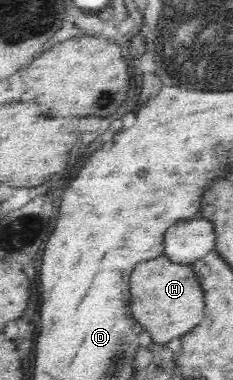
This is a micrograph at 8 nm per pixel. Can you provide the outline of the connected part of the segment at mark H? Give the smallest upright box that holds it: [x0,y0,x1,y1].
[130,253,204,345]

